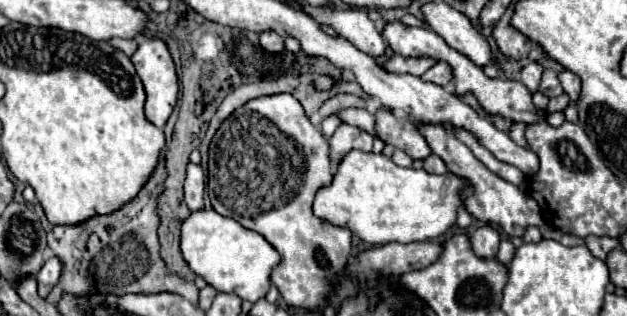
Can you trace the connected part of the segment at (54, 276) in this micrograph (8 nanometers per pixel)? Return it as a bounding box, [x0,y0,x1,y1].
[36,260,62,298]

